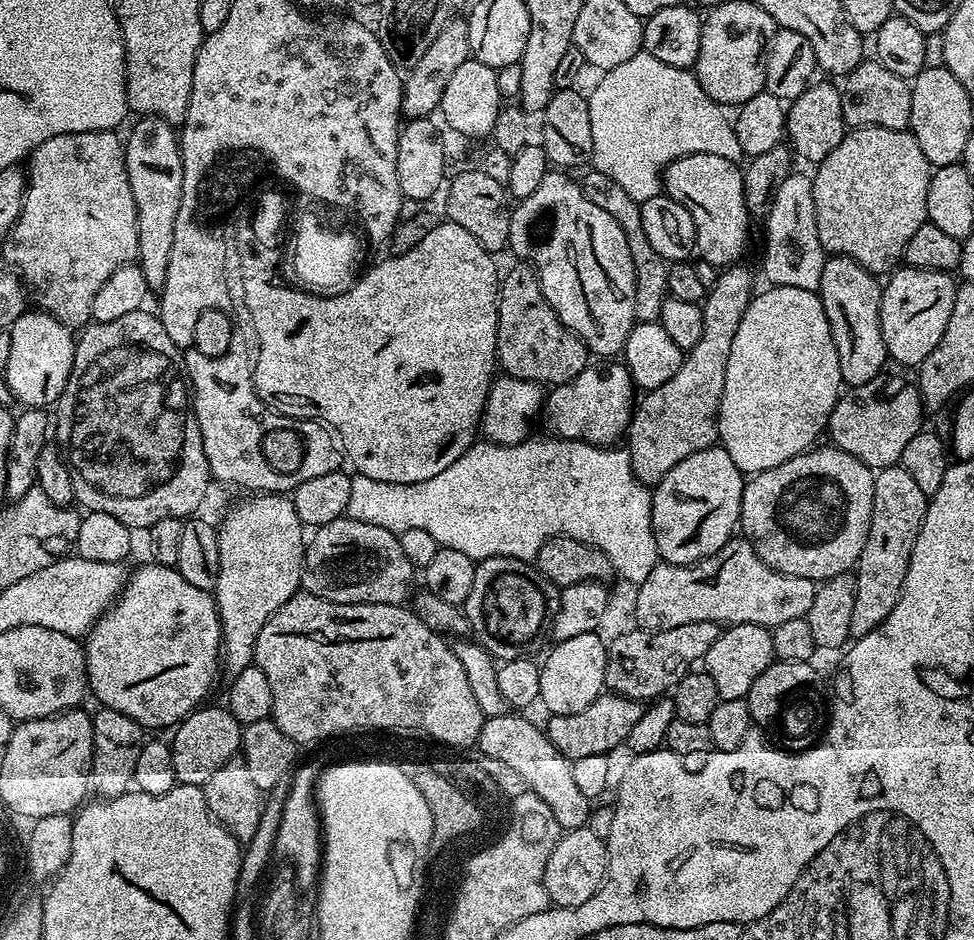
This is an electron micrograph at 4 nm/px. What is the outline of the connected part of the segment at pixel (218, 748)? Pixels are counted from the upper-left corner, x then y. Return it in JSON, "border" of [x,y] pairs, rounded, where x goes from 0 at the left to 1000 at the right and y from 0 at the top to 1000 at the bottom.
{"border":[[[206,751],[194,762],[190,762],[176,780],[178,783],[177,787],[175,786],[175,795],[179,806],[179,823],[186,834],[208,836],[216,828],[216,823],[220,823],[220,819],[226,818],[233,809],[237,809],[246,800],[248,772],[240,764],[240,760],[236,760],[230,751],[214,752]]]}

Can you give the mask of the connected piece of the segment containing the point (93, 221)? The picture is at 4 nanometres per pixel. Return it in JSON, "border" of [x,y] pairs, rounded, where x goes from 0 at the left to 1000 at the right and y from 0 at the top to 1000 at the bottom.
{"border":[[[118,139],[60,143],[60,147],[47,147],[47,151],[43,151],[43,155],[35,159],[27,171],[27,199],[21,230],[16,233],[16,239],[13,240],[8,254],[2,260],[4,277],[8,280],[5,282],[11,283],[16,293],[21,295],[26,307],[31,312],[32,322],[34,319],[37,322],[34,324],[40,331],[49,332],[75,351],[89,346],[94,340],[97,313],[101,313],[101,309],[105,309],[105,302],[117,291],[117,287],[121,287],[126,281],[137,280],[142,270],[142,223],[138,219],[138,206],[133,202],[133,194],[129,189],[127,155],[124,146],[121,147],[119,144]]]}

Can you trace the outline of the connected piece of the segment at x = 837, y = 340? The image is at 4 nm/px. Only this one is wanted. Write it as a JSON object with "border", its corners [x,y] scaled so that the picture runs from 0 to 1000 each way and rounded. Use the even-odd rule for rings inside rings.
{"border":[[[851,271],[844,286],[840,314],[852,343],[856,368],[860,372],[863,405],[875,415],[896,407],[900,403],[898,400],[908,396],[908,386],[914,382],[903,346],[906,302],[899,298],[902,297],[896,290],[868,272]]]}

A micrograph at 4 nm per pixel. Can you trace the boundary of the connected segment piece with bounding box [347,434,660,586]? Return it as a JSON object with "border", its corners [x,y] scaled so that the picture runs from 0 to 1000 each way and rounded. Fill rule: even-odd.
{"border":[[[555,463],[555,468],[543,466],[531,472],[506,472],[504,470],[486,470],[480,478],[470,487],[470,491],[462,491],[454,504],[446,504],[446,509],[437,509],[437,513],[425,513],[424,515],[406,515],[405,513],[388,513],[388,509],[376,509],[366,504],[361,506],[359,517],[359,538],[356,548],[368,555],[380,555],[380,560],[392,560],[392,564],[400,564],[408,568],[417,564],[437,564],[451,577],[452,582],[462,585],[471,585],[478,589],[478,594],[490,598],[499,594],[514,591],[515,594],[528,594],[529,596],[549,597],[552,585],[565,572],[570,570],[584,570],[590,574],[597,574],[599,579],[609,579],[622,594],[626,594],[628,603],[633,614],[646,617],[649,623],[656,623],[671,606],[671,602],[678,596],[678,590],[671,577],[671,564],[669,563],[669,523],[654,509],[647,496],[647,483],[641,474],[617,474],[615,472],[603,472],[597,468],[576,468],[566,463]]]}

